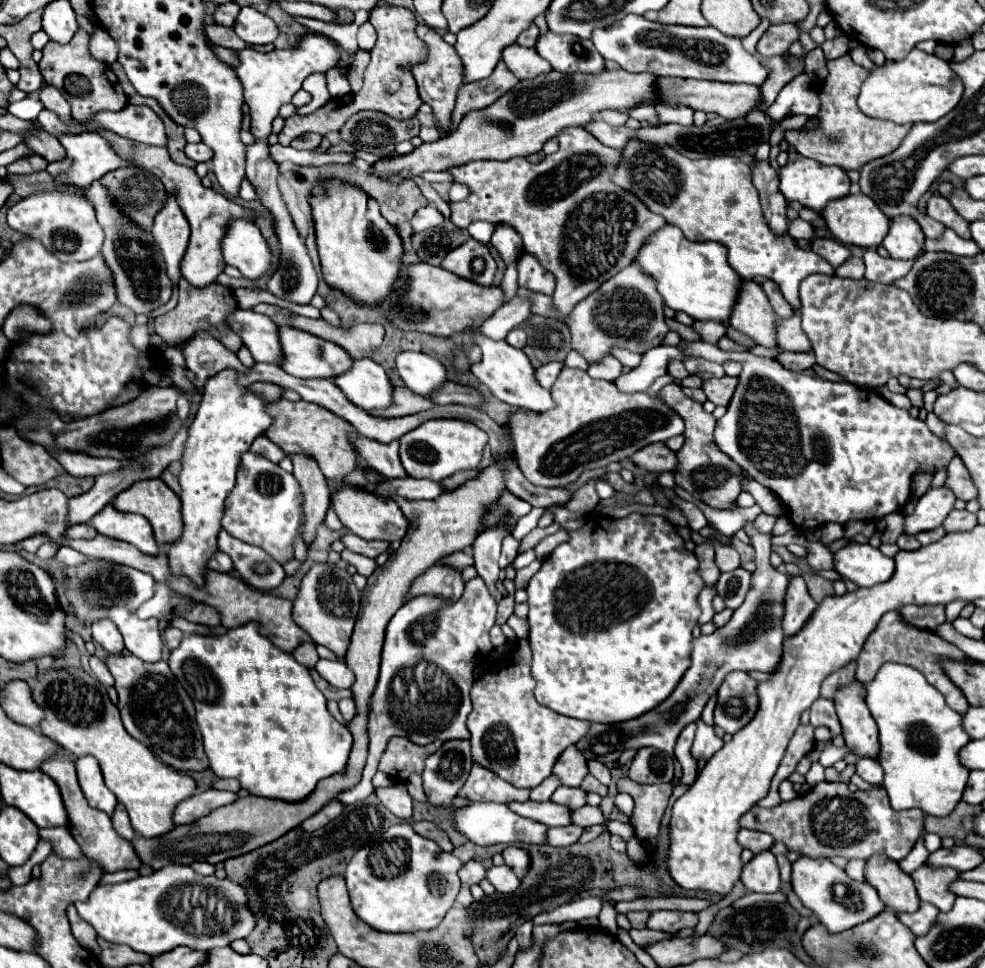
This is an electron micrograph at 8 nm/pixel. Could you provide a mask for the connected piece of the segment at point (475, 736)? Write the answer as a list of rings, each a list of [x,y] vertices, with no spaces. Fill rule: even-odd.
[[[526,638],[518,640],[508,656],[474,680],[470,690],[474,710],[468,716],[468,730],[476,764],[492,770],[516,788],[532,790],[552,774],[552,764],[560,752],[586,736],[590,722],[566,718],[536,702],[532,692],[536,682],[530,676],[530,646],[522,646],[522,642],[528,644]]]

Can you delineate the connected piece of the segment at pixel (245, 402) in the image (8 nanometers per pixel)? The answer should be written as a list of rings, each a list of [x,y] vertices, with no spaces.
[[[224,370],[220,376],[208,380],[198,414],[188,428],[188,440],[184,442],[180,460],[182,470],[178,480],[182,488],[180,512],[184,530],[168,550],[168,566],[174,576],[188,576],[196,586],[204,586],[208,560],[212,558],[212,552],[218,552],[218,532],[222,528],[220,520],[224,516],[226,498],[236,484],[240,458],[272,424],[272,416],[266,414],[266,402],[248,390],[242,396],[242,386],[238,386],[236,376],[238,374],[234,370]]]

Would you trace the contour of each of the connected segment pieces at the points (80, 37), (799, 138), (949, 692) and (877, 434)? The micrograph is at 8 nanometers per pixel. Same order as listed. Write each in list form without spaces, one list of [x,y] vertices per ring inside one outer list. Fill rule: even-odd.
[[[80,28],[80,32],[76,32],[76,36],[72,38],[70,44],[56,44],[56,42],[50,40],[44,46],[44,50],[42,50],[44,56],[38,64],[44,80],[54,84],[64,94],[64,98],[72,106],[72,116],[76,120],[90,120],[96,112],[122,110],[128,104],[126,94],[116,90],[118,82],[112,76],[110,68],[104,62],[98,62],[98,60],[92,58],[88,44],[90,44],[90,36]],[[68,82],[74,84],[74,86],[68,88]]]
[[[848,54],[842,58],[830,60],[828,70],[830,74],[826,78],[826,86],[822,84],[818,88],[818,96],[822,100],[822,108],[818,114],[822,120],[820,128],[808,130],[808,132],[800,132],[800,130],[786,132],[786,140],[790,142],[790,146],[806,158],[812,158],[820,164],[836,164],[844,170],[858,170],[864,166],[864,162],[894,152],[902,144],[904,136],[910,132],[912,126],[900,126],[888,120],[868,118],[864,116],[864,112],[860,112],[856,98],[858,98],[862,82],[868,76],[868,70],[854,64]],[[828,136],[834,136],[838,142],[830,142]]]
[[[888,612],[880,618],[876,630],[868,636],[860,656],[858,656],[858,670],[856,670],[856,680],[858,682],[870,682],[874,680],[878,668],[886,662],[898,662],[898,664],[906,664],[906,666],[912,666],[916,668],[926,680],[930,686],[934,686],[938,692],[944,694],[946,698],[946,704],[952,706],[952,710],[964,714],[968,710],[968,700],[964,698],[964,694],[950,682],[948,676],[944,676],[944,670],[940,666],[940,660],[942,658],[962,658],[966,660],[968,656],[964,652],[960,652],[956,646],[948,644],[946,640],[938,638],[936,634],[932,634],[930,630],[918,630],[906,622],[900,622],[900,614],[898,612]]]
[[[684,342],[682,346],[658,346],[658,348],[652,348],[644,354],[642,358],[642,364],[640,368],[634,368],[630,370],[628,374],[622,374],[618,380],[616,380],[616,386],[622,390],[622,392],[644,392],[658,376],[664,376],[668,372],[668,362],[670,360],[680,360],[684,362],[686,358],[704,358],[704,360],[712,360],[712,362],[724,362],[724,360],[736,360],[742,364],[742,374],[740,374],[740,384],[734,392],[734,398],[726,410],[726,414],[716,422],[716,430],[714,430],[714,442],[716,446],[728,454],[738,466],[744,468],[746,476],[750,476],[752,480],[760,482],[762,486],[766,486],[768,490],[772,490],[780,502],[788,508],[788,518],[792,520],[794,528],[804,532],[808,528],[820,528],[828,522],[838,522],[838,524],[846,524],[850,520],[880,520],[892,512],[896,512],[898,508],[902,510],[906,506],[906,500],[910,498],[910,492],[912,492],[912,478],[916,474],[936,474],[940,468],[946,468],[952,460],[952,456],[956,456],[956,450],[940,436],[932,434],[926,426],[926,422],[922,422],[920,418],[912,418],[908,414],[908,410],[904,408],[896,408],[894,404],[890,404],[888,400],[884,400],[876,390],[866,390],[866,388],[858,388],[846,380],[842,382],[832,382],[832,380],[826,380],[826,378],[818,378],[818,376],[808,376],[808,374],[798,374],[798,372],[790,372],[786,370],[778,360],[772,360],[772,358],[760,358],[760,356],[754,356],[752,352],[724,352],[718,348],[718,344],[710,344],[710,342]]]

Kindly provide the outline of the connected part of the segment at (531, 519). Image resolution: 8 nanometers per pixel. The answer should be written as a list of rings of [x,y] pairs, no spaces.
[[[532,508],[532,512],[526,514],[526,516],[520,520],[520,524],[516,526],[516,532],[512,532],[512,536],[518,538],[518,540],[522,540],[530,530],[536,528],[536,524],[538,524],[538,520],[540,520],[540,516],[542,516],[544,512],[546,512],[546,510],[542,510],[542,508]]]

